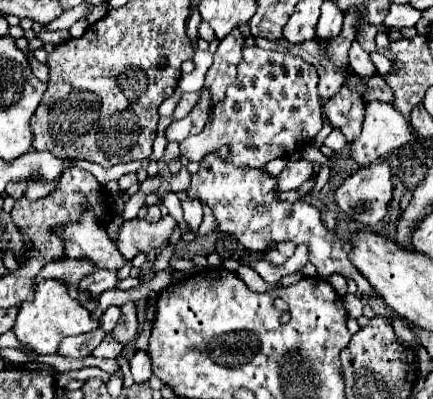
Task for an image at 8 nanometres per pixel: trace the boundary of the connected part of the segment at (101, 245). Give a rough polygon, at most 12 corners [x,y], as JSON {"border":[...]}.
{"border":[[84,211],[60,227],[68,259],[90,259],[98,269],[126,263],[98,219]]}

